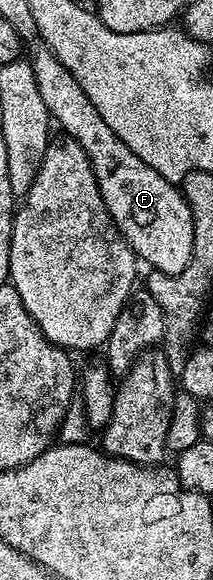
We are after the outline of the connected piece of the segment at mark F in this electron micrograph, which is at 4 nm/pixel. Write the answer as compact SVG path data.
M30 33L30 37L23 39L22 43L26 50L27 60L33 70L36 85L38 85L38 92L47 107L53 124L55 126L58 124L65 136L80 143L80 147L88 155L88 159L92 163L92 171L96 175L96 183L100 187L100 195L104 199L104 207L113 219L118 232L132 247L135 255L145 264L147 261L151 265L149 267L151 270L160 273L184 271L184 267L188 267L188 259L192 259L194 224L188 203L182 198L181 188L160 171L148 167L148 163L144 163L144 159L140 159L140 155L136 155L132 151L132 147L128 147L128 143L124 143L124 139L120 139L120 135L116 135L116 131L112 131L112 127L108 127L108 123L104 123L100 111L96 111L96 107L92 107L91 101L81 90L76 79L72 77L72 73L41 42L38 33Z

